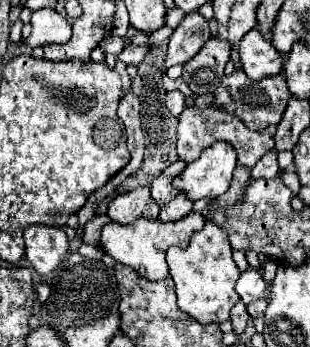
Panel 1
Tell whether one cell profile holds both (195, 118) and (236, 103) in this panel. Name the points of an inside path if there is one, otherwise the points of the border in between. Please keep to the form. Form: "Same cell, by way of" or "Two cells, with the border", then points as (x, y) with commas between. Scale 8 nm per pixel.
Two cells, with the border (218, 108), (240, 117), (241, 121), (249, 129), (261, 130), (267, 128)

